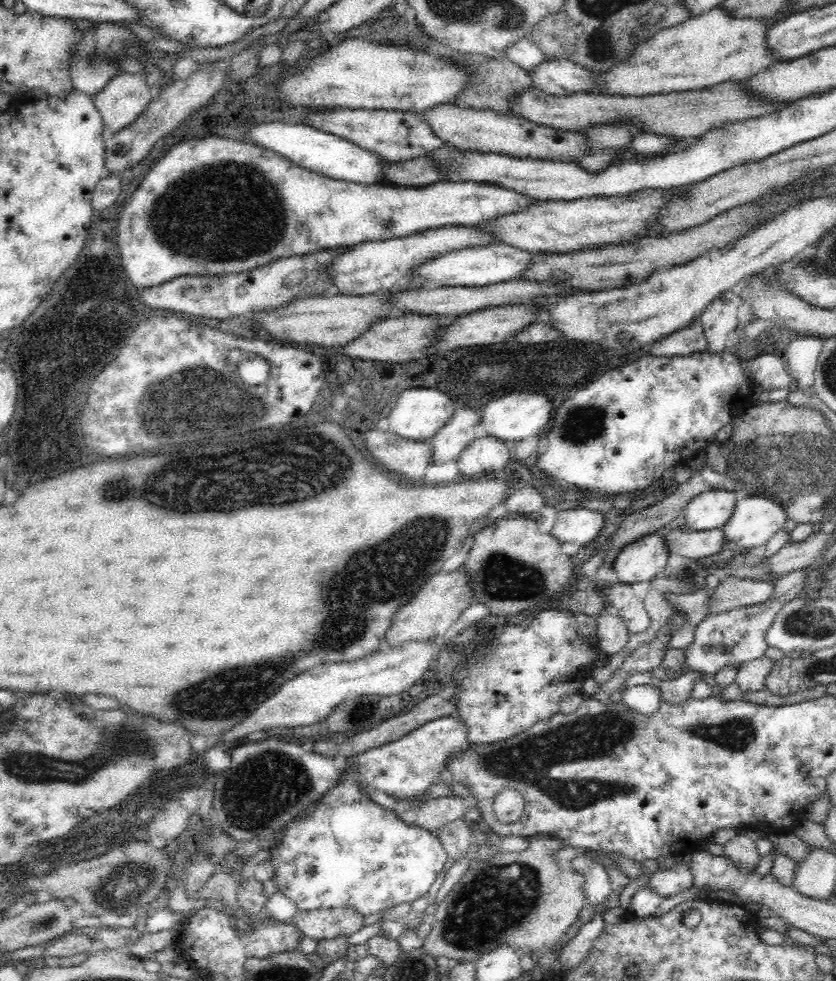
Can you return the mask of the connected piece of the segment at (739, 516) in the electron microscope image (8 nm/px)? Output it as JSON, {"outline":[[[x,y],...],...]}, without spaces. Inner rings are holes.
{"outline":[[[746,496],[736,501],[732,516],[722,528],[722,534],[731,546],[738,544],[747,551],[766,544],[769,538],[784,528],[787,519],[787,512],[784,512],[783,507],[772,499]]]}

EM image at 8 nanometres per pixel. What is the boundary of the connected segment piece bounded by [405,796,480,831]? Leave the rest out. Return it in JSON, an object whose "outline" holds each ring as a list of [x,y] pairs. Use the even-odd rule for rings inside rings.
{"outline":[[[456,796],[428,800],[424,806],[415,808],[406,815],[408,823],[429,831],[443,827],[445,824],[462,819],[471,809],[478,810],[480,803],[474,798],[462,799]]]}

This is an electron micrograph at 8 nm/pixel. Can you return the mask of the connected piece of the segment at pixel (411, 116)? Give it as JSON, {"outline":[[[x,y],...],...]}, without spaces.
{"outline":[[[338,109],[308,116],[308,124],[328,134],[335,134],[375,152],[386,162],[397,163],[432,156],[446,142],[434,134],[421,113],[414,111],[379,111],[368,109]]]}

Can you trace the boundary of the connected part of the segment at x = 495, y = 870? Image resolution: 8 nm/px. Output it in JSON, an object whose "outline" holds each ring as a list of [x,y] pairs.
{"outline":[[[532,842],[520,852],[498,853],[486,864],[473,866],[461,876],[459,883],[445,896],[431,917],[432,930],[425,939],[425,951],[436,958],[445,956],[459,963],[476,962],[484,953],[500,945],[510,945],[514,951],[526,949],[526,954],[550,950],[574,924],[584,902],[584,880],[577,872],[562,872],[544,846]]]}

